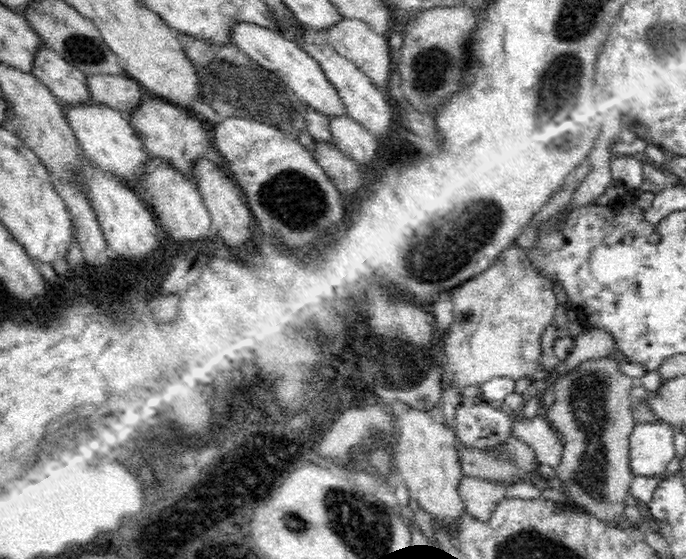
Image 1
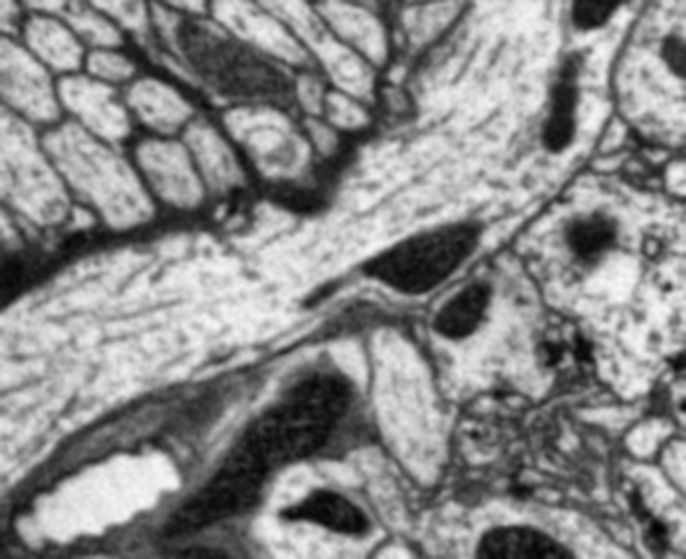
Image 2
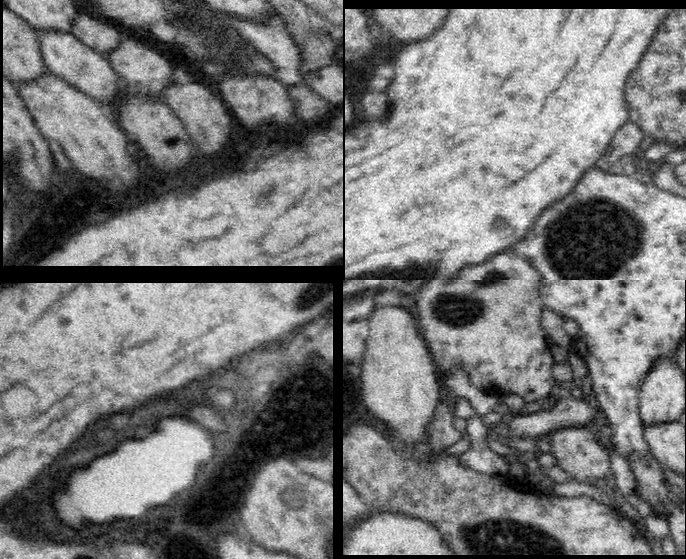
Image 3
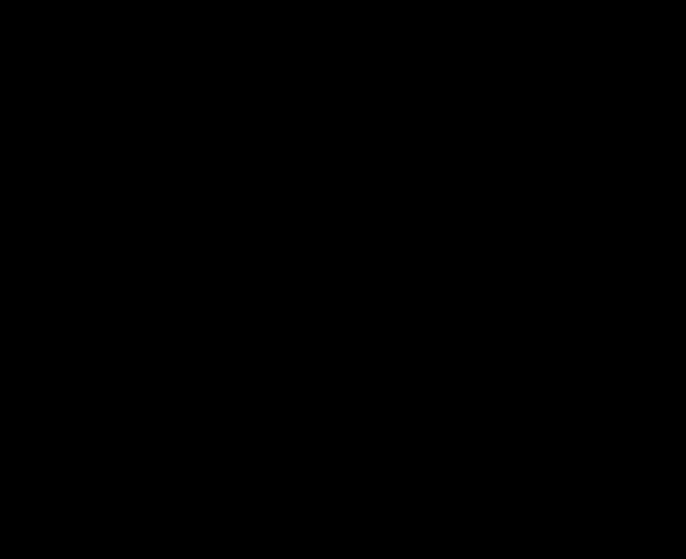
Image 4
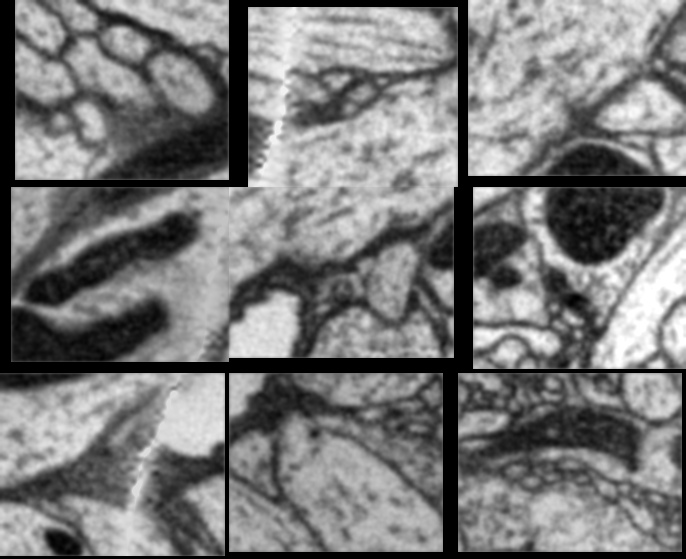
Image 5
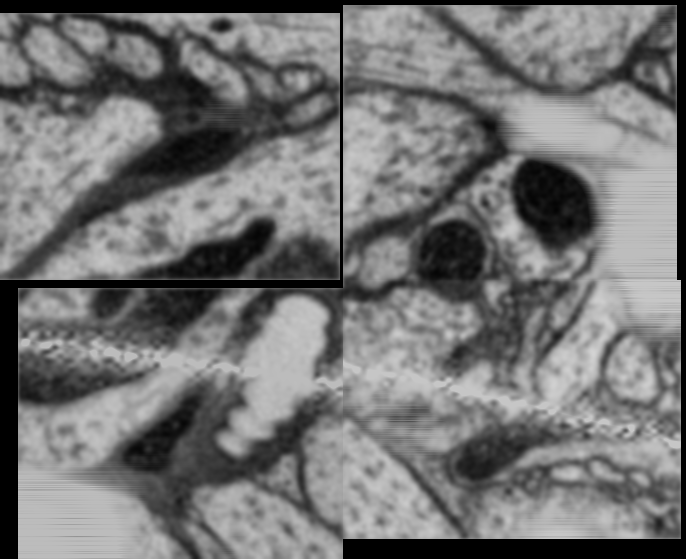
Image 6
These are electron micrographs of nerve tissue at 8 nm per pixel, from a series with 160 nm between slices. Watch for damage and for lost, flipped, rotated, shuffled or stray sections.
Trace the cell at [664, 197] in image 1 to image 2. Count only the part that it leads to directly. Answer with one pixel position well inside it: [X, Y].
[682, 180]

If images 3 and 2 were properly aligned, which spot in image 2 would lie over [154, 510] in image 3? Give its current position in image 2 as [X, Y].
[164, 507]

